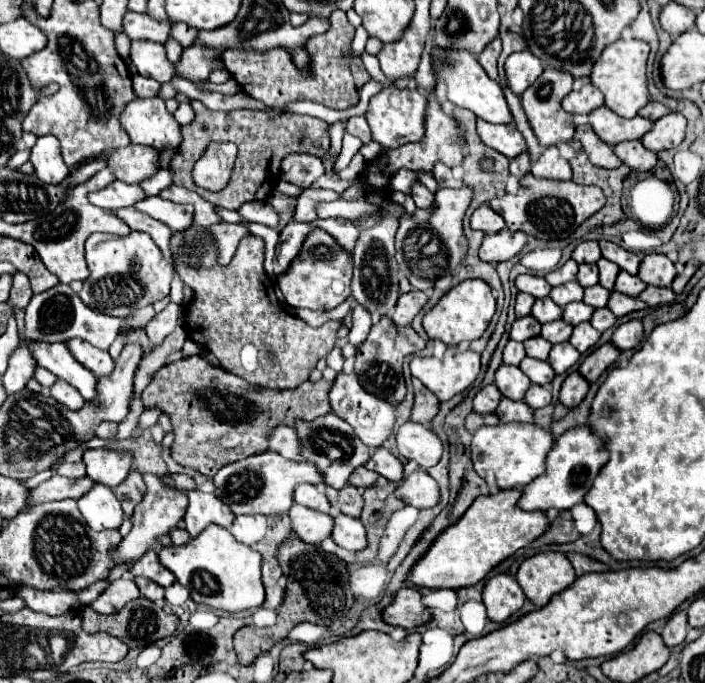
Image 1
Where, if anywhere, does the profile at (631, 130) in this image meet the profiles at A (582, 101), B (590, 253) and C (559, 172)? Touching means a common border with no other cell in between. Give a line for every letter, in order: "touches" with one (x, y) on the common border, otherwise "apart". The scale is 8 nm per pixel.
A: touches (596, 108)
B: apart
C: apart

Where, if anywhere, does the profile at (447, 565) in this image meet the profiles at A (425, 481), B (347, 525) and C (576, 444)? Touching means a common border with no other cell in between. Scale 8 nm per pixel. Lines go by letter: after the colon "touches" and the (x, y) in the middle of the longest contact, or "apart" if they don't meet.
A: apart
B: apart
C: touches (529, 510)

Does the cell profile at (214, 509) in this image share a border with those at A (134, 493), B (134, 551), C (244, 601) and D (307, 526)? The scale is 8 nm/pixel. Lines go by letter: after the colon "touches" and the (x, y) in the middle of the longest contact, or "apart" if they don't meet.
A: apart
B: touches (187, 503)
C: touches (207, 526)
D: apart

